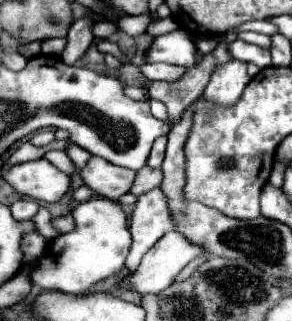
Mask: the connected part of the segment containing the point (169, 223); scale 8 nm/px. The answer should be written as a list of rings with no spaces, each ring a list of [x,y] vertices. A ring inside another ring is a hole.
[[[154,187],[154,191],[146,191],[138,197],[136,209],[132,213],[130,221],[130,233],[132,233],[132,247],[126,259],[128,273],[134,273],[140,265],[140,259],[144,253],[168,231],[176,229],[174,215],[168,207],[168,197],[162,193],[160,187]]]

